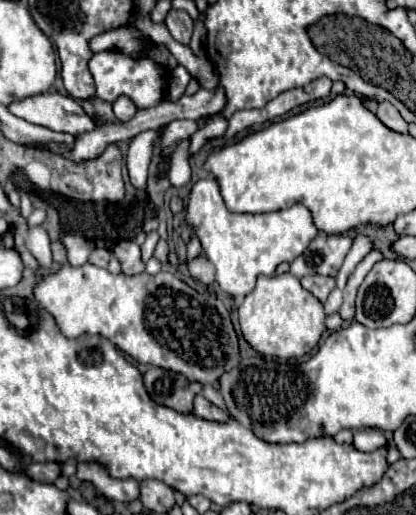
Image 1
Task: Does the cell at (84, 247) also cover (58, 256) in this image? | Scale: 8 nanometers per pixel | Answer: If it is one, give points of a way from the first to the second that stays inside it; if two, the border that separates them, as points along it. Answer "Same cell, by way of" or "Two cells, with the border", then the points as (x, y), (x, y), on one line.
Two cells, with the border (59, 238), (63, 242), (63, 245), (65, 245), (65, 247), (67, 248), (68, 264)

